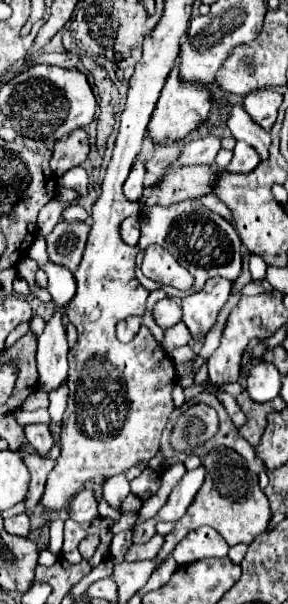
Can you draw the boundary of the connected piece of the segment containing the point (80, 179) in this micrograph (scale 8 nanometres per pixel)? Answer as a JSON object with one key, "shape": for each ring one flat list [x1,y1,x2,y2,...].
{"shape":[[75,166,71,170,67,170,61,180,59,180,59,186,63,188,73,188,77,190,81,196,87,194,87,172,83,170,83,166]]}

